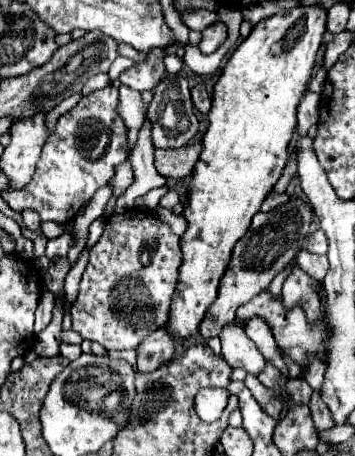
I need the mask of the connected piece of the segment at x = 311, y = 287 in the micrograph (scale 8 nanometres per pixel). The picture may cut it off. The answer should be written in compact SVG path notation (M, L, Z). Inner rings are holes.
M293 266L293 272L283 284L283 304L285 308L293 308L295 304L301 304L307 312L307 322L317 324L319 318L319 302L321 296L317 294L317 288L321 282L307 276L299 266Z

